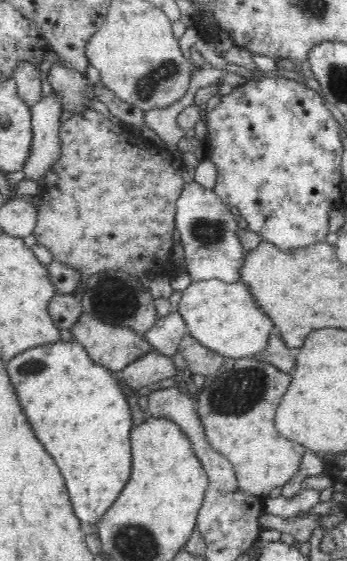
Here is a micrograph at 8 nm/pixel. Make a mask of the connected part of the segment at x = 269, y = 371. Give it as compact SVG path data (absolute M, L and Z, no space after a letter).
M244 357L224 364L215 375L216 378L212 378L212 382L208 382L208 386L198 390L196 394L197 417L204 427L205 437L211 447L224 455L232 465L238 489L254 496L265 497L275 488L284 486L294 476L306 452L302 445L278 434L274 424L274 415L282 394L288 388L290 373L282 372L273 364L256 360L254 357Z

